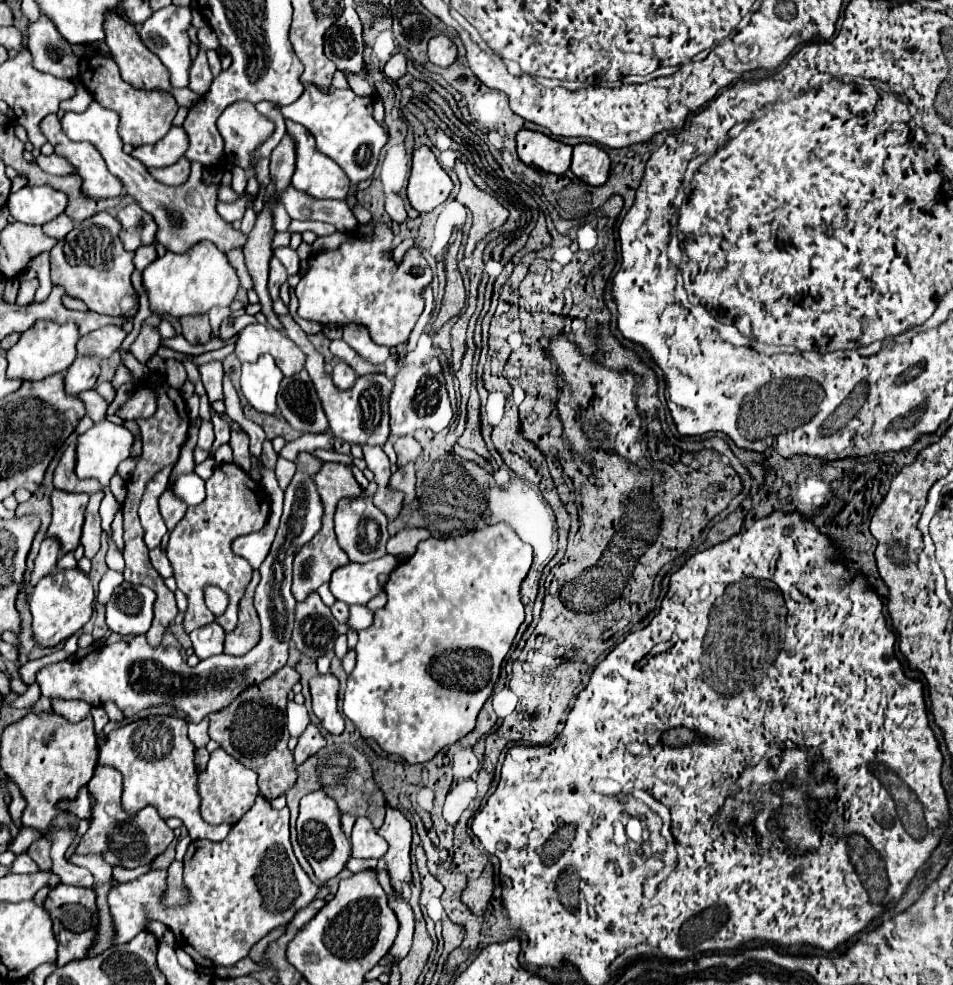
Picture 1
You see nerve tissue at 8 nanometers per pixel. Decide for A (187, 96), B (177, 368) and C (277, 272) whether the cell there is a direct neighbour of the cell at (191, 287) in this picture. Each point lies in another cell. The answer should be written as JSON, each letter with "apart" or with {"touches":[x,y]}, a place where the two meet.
{"A":"apart","B":"apart","C":"apart"}

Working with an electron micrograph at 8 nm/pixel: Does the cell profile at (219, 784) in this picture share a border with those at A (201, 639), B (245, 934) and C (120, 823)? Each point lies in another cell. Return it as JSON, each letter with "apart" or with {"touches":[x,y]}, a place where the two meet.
{"A":"apart","B":{"touches":[246,812]},"C":"apart"}

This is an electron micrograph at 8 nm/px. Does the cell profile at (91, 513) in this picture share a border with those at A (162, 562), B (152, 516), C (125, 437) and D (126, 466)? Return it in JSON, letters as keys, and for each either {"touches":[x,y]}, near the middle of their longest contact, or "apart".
{"A":"apart","B":"apart","C":{"touches":[99,512]},"D":"apart"}

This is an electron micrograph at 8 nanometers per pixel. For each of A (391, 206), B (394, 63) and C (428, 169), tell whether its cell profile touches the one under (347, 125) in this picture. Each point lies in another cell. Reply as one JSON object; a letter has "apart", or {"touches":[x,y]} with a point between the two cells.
{"A":"apart","B":"apart","C":"apart"}

